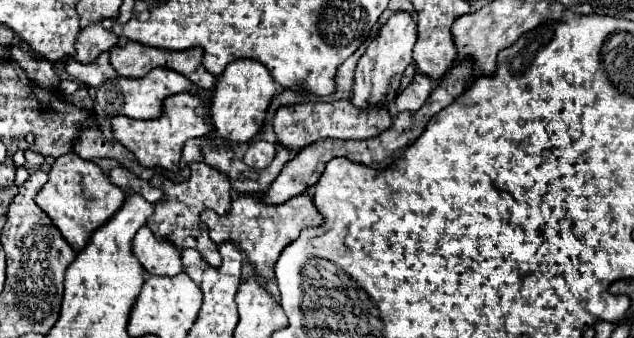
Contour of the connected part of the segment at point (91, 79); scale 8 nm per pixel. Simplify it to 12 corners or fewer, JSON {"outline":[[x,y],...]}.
{"outline":[[104,51],[96,63],[80,65],[72,57],[66,71],[80,83],[98,87],[118,73]]}

